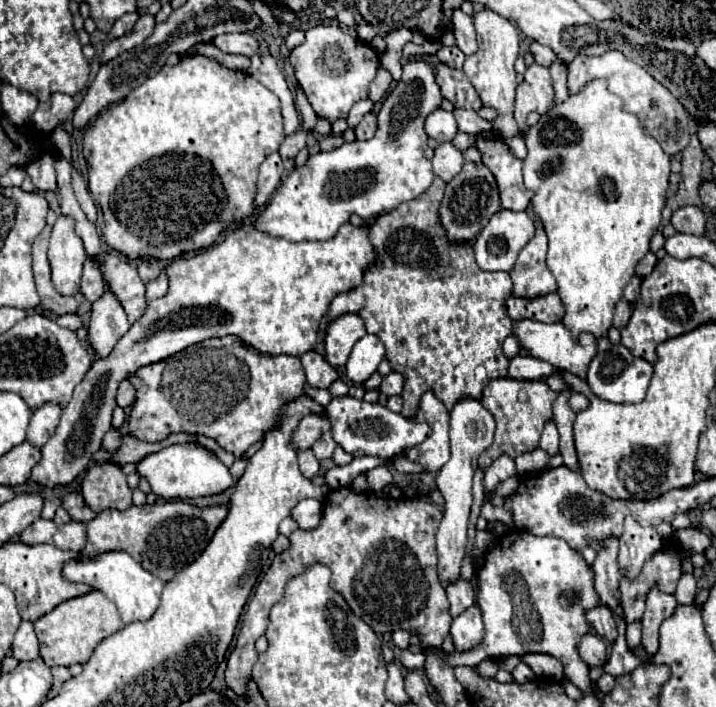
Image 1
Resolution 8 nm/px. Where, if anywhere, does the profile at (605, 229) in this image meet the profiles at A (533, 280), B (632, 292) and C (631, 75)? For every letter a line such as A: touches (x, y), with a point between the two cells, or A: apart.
A: touches (545, 257)
B: touches (627, 285)
C: touches (626, 111)

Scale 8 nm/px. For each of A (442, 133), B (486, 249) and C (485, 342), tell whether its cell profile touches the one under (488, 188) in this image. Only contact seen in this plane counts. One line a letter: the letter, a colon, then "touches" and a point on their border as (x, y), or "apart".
A: apart
B: touches (486, 224)
C: touches (443, 227)

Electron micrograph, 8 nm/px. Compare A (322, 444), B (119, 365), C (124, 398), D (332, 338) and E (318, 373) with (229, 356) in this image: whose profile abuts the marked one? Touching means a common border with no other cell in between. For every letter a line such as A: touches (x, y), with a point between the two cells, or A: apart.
A: apart
B: touches (228, 335)
C: touches (135, 393)
D: apart
E: touches (304, 370)

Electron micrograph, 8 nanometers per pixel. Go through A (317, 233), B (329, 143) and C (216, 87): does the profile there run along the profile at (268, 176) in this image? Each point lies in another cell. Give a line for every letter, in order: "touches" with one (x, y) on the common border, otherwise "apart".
A: touches (273, 192)
B: apart
C: touches (257, 178)

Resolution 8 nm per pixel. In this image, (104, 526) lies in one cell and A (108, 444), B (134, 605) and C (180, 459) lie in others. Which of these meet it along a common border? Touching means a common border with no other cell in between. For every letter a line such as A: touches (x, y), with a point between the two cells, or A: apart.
A: apart
B: touches (132, 559)
C: touches (175, 499)

